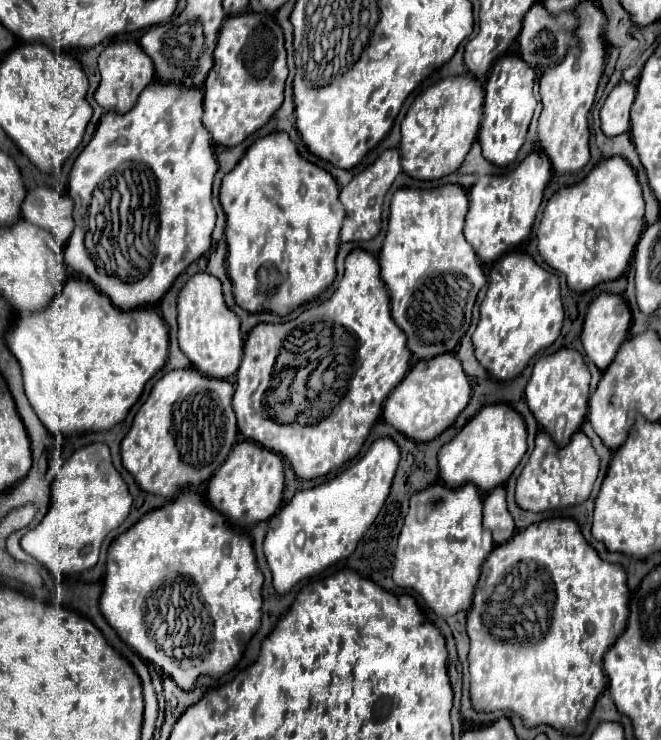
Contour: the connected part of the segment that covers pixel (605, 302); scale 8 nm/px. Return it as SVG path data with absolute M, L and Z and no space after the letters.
M600 292L588 306L584 326L582 326L582 346L586 350L586 356L600 368L606 370L608 364L614 360L620 344L628 338L628 328L630 328L630 308L624 302L622 296L610 294L610 292Z

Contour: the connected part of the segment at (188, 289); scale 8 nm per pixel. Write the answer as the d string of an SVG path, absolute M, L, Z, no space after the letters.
M194 274L178 294L178 344L192 366L210 378L232 378L242 360L240 318L226 306L222 282L212 274Z

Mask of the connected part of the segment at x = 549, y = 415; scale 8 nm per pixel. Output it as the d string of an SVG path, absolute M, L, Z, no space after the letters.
M562 348L556 354L544 356L534 364L532 376L526 386L526 402L538 424L550 434L553 442L562 448L570 436L582 426L588 412L590 398L590 372L578 350Z

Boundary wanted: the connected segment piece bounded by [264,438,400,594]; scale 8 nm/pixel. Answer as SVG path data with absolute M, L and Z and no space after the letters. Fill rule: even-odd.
M378 438L358 464L320 486L296 492L294 498L268 520L264 554L272 570L276 592L284 594L292 590L298 582L320 574L334 562L348 558L354 552L356 544L376 520L384 500L388 498L398 462L398 444L392 438ZM300 532L304 534L302 548L298 540Z

